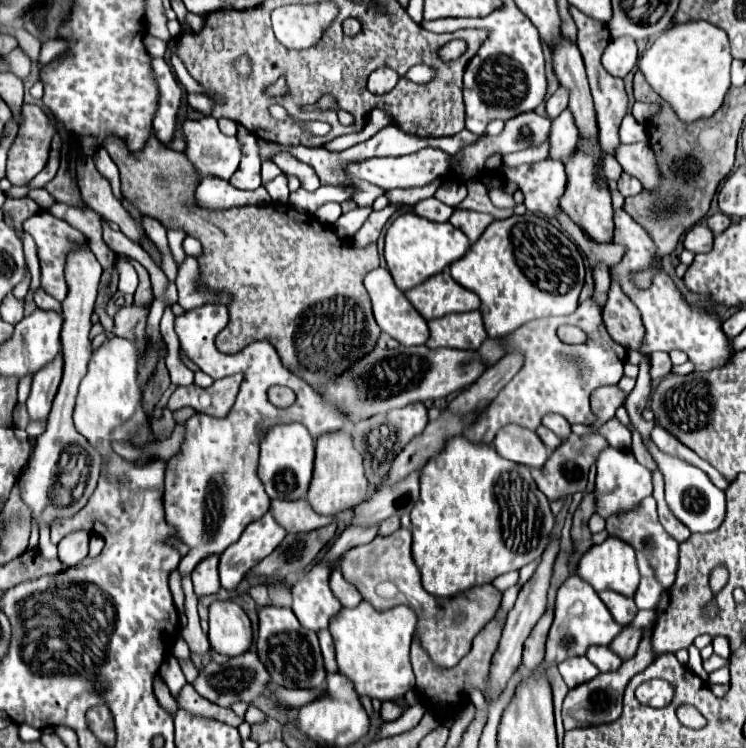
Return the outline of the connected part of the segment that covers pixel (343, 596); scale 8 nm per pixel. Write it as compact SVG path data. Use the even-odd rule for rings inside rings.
M340 569L332 571L330 587L332 587L334 595L342 601L342 607L356 607L362 601L362 595L358 595L358 589L352 583L346 583Z

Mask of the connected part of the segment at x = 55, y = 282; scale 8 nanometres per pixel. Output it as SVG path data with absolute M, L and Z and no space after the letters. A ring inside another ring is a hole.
M38 211L36 215L28 217L24 221L24 231L30 233L38 245L38 257L40 257L40 267L42 267L42 287L46 289L48 295L52 295L56 301L62 303L66 297L66 279L64 279L64 265L66 265L66 255L70 253L70 247L74 243L88 243L88 239L74 227L70 227L66 221L50 215L48 211Z

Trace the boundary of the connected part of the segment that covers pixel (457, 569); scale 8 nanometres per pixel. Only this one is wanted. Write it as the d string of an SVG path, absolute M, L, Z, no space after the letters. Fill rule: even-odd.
M464 435L452 437L444 451L422 467L420 499L412 509L412 557L420 569L422 585L430 595L454 597L470 587L492 583L498 575L520 569L544 553L554 515L546 495L536 487L530 469L508 461L492 445L470 443Z

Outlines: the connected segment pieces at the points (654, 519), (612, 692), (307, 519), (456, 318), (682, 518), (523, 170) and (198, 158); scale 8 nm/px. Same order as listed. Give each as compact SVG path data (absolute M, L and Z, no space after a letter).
M646 497L638 511L628 511L628 513L622 513L622 515L614 515L606 521L606 531L608 535L612 537L618 537L626 543L630 543L636 551L642 551L650 565L654 567L656 571L656 577L658 581L664 585L664 587L672 587L674 579L676 579L676 569L678 569L678 541L674 541L666 531L664 527L660 525L658 521L658 513L656 513L656 501L654 497Z
M644 637L636 655L632 659L624 661L618 671L600 673L592 681L586 681L586 683L570 689L566 699L564 699L564 705L562 705L562 719L564 719L566 731L576 729L578 725L598 725L598 723L610 723L610 721L618 719L620 713L622 713L622 695L624 695L624 689L626 689L628 681L636 673L644 671L654 659L656 659L656 653L652 649L652 641L650 641L650 637Z
M272 501L270 507L274 519L288 531L288 533L306 533L318 527L324 527L334 521L334 517L324 517L312 511L312 507L300 501Z
M480 311L450 313L446 317L428 321L430 339L426 347L452 347L452 349L478 349L488 337Z
M646 439L644 447L654 457L660 473L664 475L666 503L668 503L670 511L674 513L674 517L680 523L684 523L692 533L716 531L726 517L726 495L724 495L724 491L714 487L702 469L698 469L698 467L694 467L694 465L690 465L690 463L686 463L674 455L666 455L666 453L658 451L658 447L654 445L652 439Z
M538 161L514 169L502 167L502 175L518 183L524 193L524 205L530 213L542 213L556 219L560 213L560 197L566 189L566 171L560 161Z
M212 117L190 119L184 123L184 135L188 141L186 155L200 171L200 179L214 175L230 179L240 163L240 147L234 137L226 137L218 129L218 121Z

